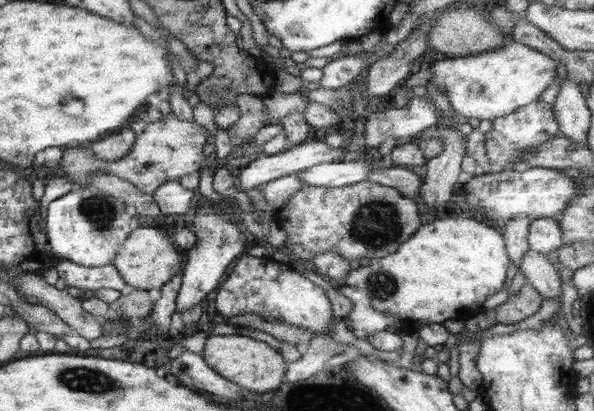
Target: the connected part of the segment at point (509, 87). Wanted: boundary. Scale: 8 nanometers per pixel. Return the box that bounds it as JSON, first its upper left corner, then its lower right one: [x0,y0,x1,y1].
[430,39,562,121]

